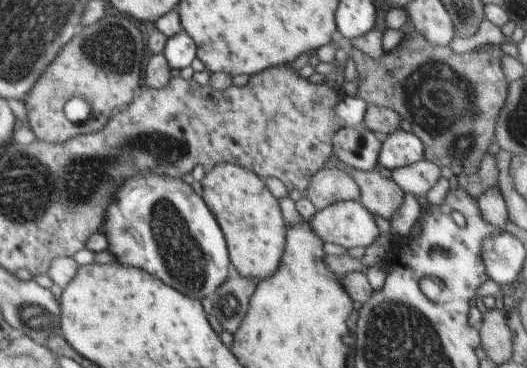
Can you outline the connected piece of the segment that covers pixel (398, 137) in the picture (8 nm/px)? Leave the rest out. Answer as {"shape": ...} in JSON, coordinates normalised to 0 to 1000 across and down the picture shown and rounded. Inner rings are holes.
{"shape":[[[759,348],[751,359],[725,372],[721,424],[717,427],[719,451],[729,451],[729,457],[746,465],[751,457],[786,446],[805,429],[803,386],[784,359],[770,359]]]}

